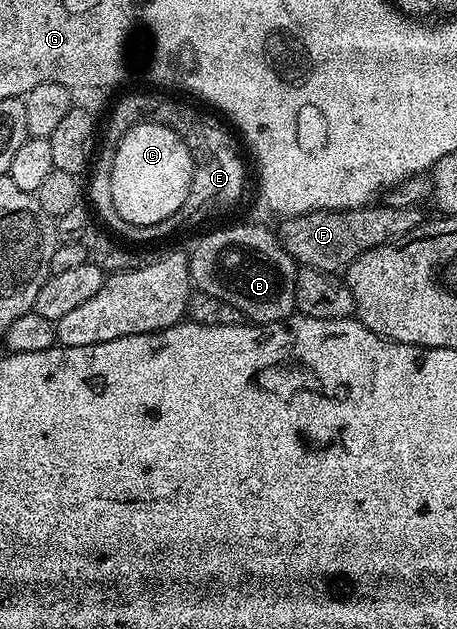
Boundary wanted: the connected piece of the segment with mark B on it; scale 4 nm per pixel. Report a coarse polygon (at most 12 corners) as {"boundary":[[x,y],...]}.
{"boundary":[[238,223],[189,252],[190,282],[251,324],[295,314],[299,264]]}

